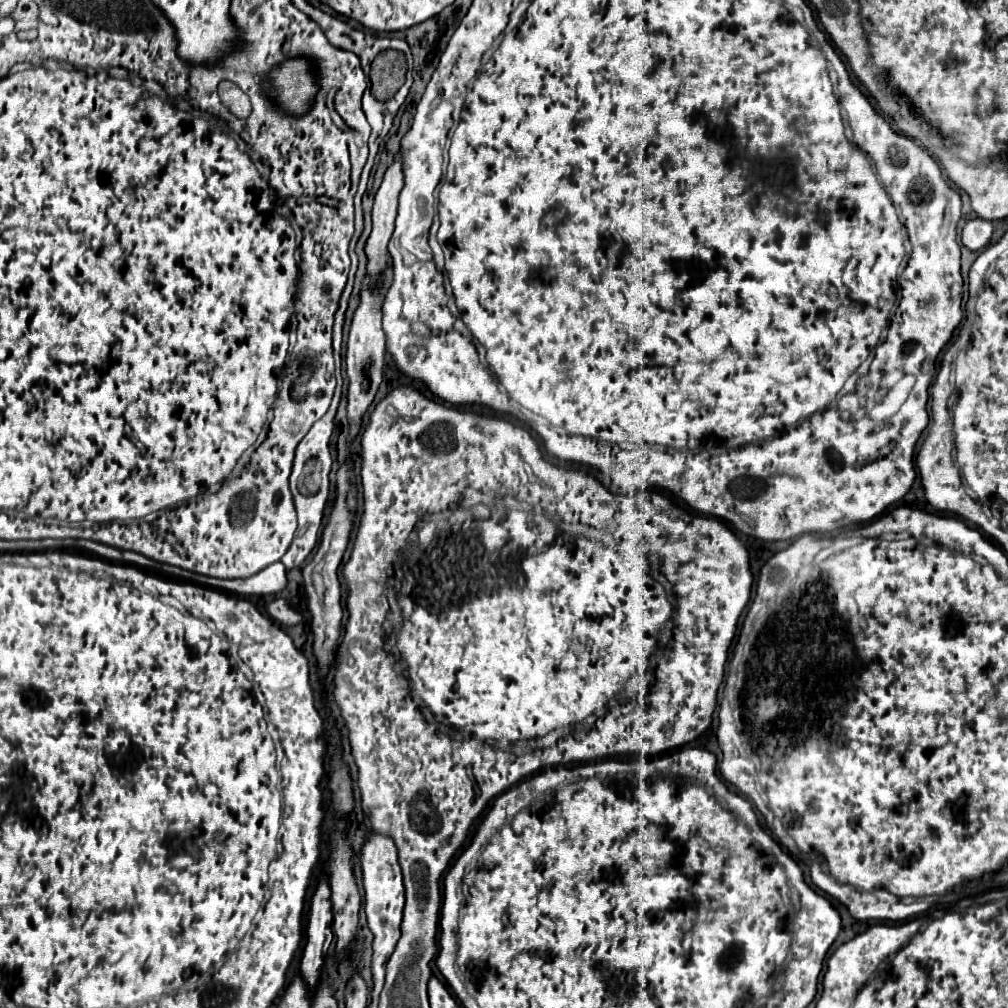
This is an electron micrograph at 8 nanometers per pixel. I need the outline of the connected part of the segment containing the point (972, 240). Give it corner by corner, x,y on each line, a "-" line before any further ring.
973,218
965,224
961,240
969,250
983,250
989,244
991,234
993,234
993,226
989,220

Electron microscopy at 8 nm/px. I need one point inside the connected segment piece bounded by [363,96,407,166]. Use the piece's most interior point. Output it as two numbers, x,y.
380,114

